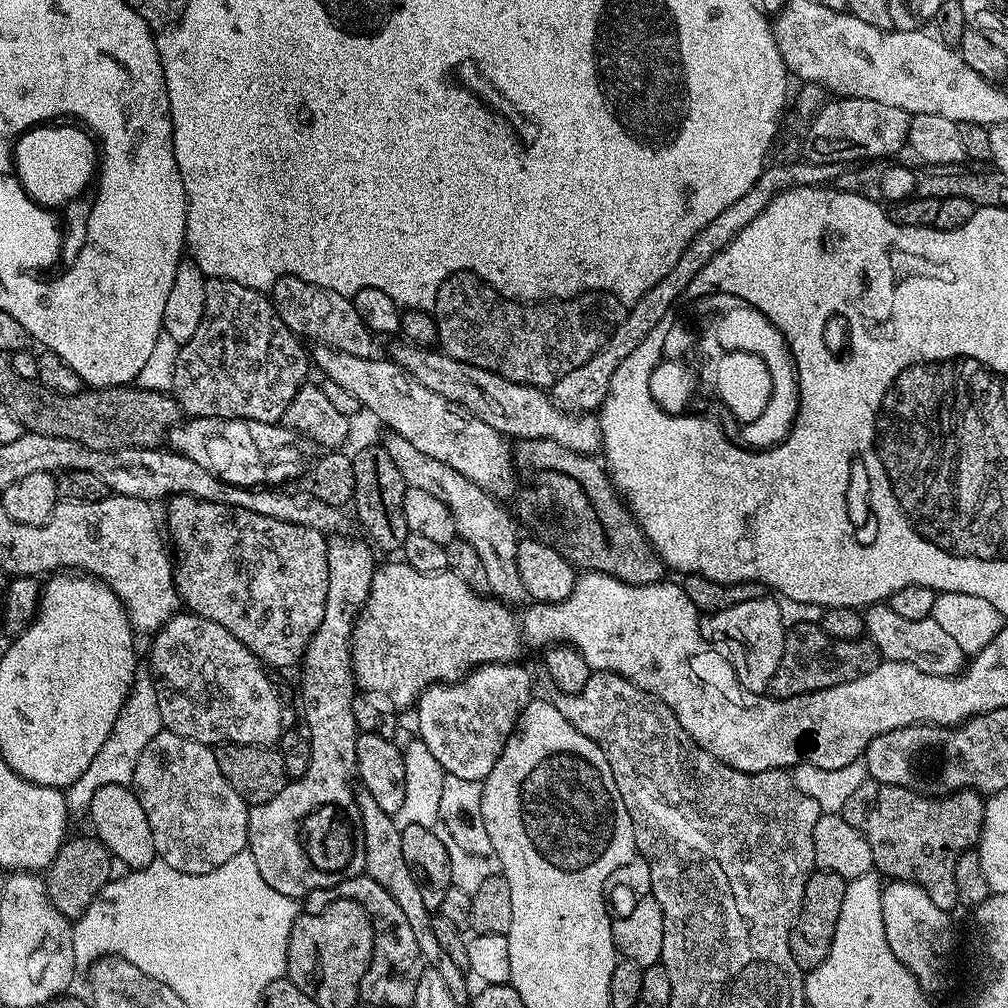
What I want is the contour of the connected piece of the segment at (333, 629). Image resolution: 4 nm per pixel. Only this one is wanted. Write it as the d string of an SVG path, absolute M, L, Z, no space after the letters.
M336 534L328 540L328 585L326 586L326 610L322 614L322 622L318 622L318 630L314 630L314 634L310 638L310 642L308 643L308 649L304 652L304 658L302 661L302 669L304 668L304 677L300 680L300 700L304 703L304 724L303 727L306 729L306 735L310 743L312 744L312 757L310 758L310 766L306 769L306 774L302 774L302 778L298 778L297 780L289 780L287 784L284 785L282 790L278 790L278 794L274 794L274 798L270 798L266 802L262 802L261 804L253 804L249 807L248 810L248 846L246 849L247 855L250 855L254 858L254 866L256 867L256 872L258 874L262 874L262 878L265 882L269 884L271 888L274 890L278 890L278 894L286 894L290 898L303 898L310 894L310 890L322 890L323 888L329 888L330 886L334 886L338 882L342 882L343 880L349 880L350 878L354 878L355 876L363 876L365 875L364 867L366 866L366 842L364 841L364 835L362 834L362 818L360 817L360 811L358 810L358 802L356 801L356 794L357 789L355 787L352 788L352 780L354 784L354 777L356 776L356 738L358 735L358 729L356 727L356 723L354 722L354 706L352 705L352 699L355 698L356 693L358 691L358 685L356 682L356 676L352 673L352 631L354 630L354 626L356 625L356 620L360 616L360 612L364 609L364 604L368 600L368 595L370 594L370 586L374 582L374 574L376 573L378 567L378 559L376 560L377 553L373 550L373 547L369 544L367 539L361 538L361 540L347 540L347 535L344 534Z

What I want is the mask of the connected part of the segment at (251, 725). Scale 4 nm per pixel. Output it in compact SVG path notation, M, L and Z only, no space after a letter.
M178 612L175 616L167 621L153 635L152 648L150 650L150 675L155 686L155 696L158 698L158 710L162 717L164 728L179 737L190 738L191 741L202 742L209 746L222 746L226 743L239 744L241 746L261 746L271 747L275 745L284 731L282 725L282 706L276 694L276 690L268 678L269 673L255 655L242 642L238 642L236 638L224 626L218 625L216 622L210 622L201 616L194 615L189 612Z

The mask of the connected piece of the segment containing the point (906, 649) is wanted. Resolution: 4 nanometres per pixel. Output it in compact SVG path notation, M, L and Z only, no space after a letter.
M881 602L871 605L863 613L863 618L867 639L876 645L876 651L885 660L918 666L918 670L935 677L959 675L966 666L966 654L961 646L932 617L910 622L910 618L901 618L888 608L887 603Z

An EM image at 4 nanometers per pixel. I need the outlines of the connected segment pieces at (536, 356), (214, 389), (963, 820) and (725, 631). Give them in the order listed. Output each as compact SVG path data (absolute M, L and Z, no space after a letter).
M454 272L440 283L430 308L436 321L436 339L447 356L458 358L458 362L470 362L470 366L482 366L482 370L490 370L510 382L545 390L551 389L562 374L570 374L570 370L590 362L623 322L625 311L625 301L607 290L585 290L581 296L552 298L547 302L521 302L505 296L479 275L466 272Z
M209 276L205 279L206 302L202 322L194 330L194 338L179 345L174 362L171 395L189 417L217 416L223 420L253 420L279 424L286 406L309 379L310 356L300 345L293 329L276 312L276 306L263 291L230 282L230 278Z
M866 779L846 802L842 815L866 842L870 842L872 863L877 873L892 880L916 884L943 912L957 907L954 866L963 852L975 849L984 829L984 801L981 793L965 790L950 796L926 796L902 786Z
M762 595L750 602L738 602L738 606L730 606L730 610L710 612L701 615L700 618L701 641L713 652L721 652L724 655L726 662L730 662L738 682L751 692L763 693L772 683L774 674L778 670L778 662L782 662L786 623L784 624L784 616L780 613L779 606L768 599L767 595Z

